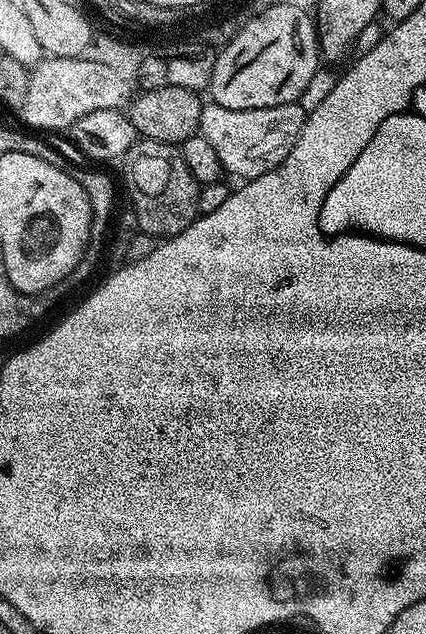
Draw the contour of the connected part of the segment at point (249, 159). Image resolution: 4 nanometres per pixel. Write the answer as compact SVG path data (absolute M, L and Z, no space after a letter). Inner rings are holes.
M294 101L281 103L277 107L261 107L260 109L230 109L207 103L201 111L198 136L203 137L205 143L209 143L209 147L213 147L220 166L226 172L228 169L233 176L239 177L238 179L250 179L265 175L265 171L273 171L281 164L285 155L293 151L293 143L297 143L297 135L301 135L301 127L306 121L307 113L304 112L302 105Z

